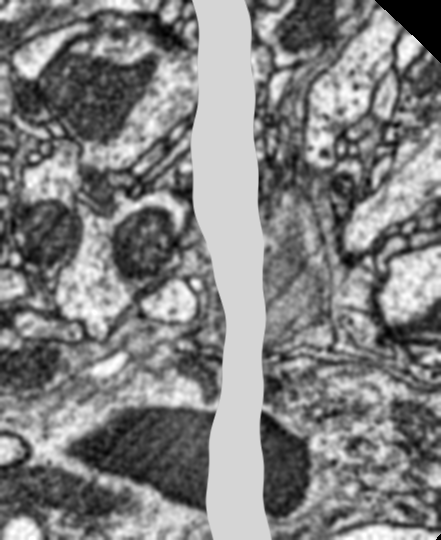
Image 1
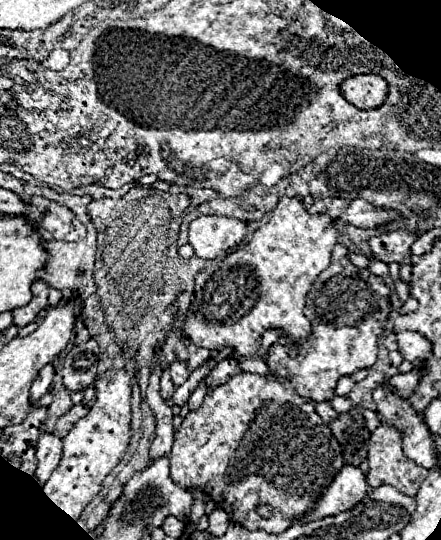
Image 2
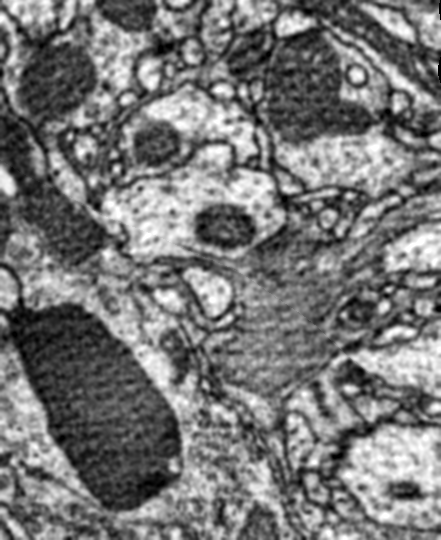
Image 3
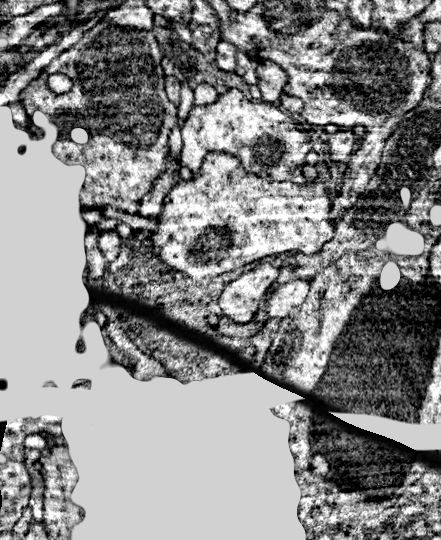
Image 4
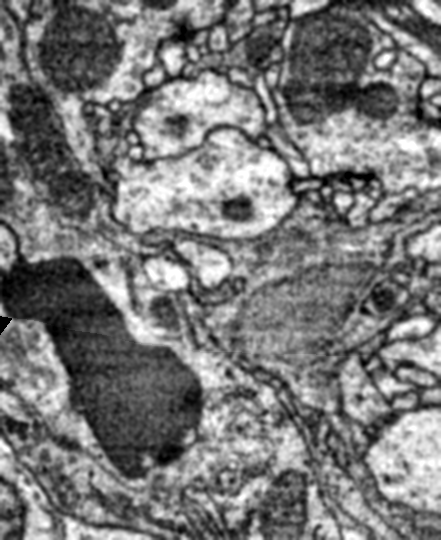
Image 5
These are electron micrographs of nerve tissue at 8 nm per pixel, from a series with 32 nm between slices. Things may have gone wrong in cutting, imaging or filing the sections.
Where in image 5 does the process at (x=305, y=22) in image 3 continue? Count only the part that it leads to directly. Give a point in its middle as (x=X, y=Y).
(x=307, y=2)

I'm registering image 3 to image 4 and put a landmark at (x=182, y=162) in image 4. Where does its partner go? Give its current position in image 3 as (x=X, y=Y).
(x=257, y=151)

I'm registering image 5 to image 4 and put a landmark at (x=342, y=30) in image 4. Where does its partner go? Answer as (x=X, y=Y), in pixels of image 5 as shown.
(x=106, y=0)

